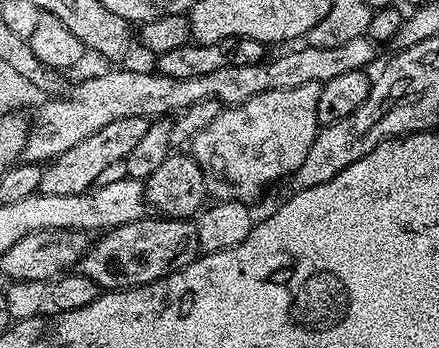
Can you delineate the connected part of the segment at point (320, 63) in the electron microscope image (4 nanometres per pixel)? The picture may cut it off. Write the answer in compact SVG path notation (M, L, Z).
M363 35L359 38L351 38L351 42L343 42L343 46L323 46L320 48L305 44L297 47L301 48L295 49L294 52L285 52L282 56L275 57L274 60L269 58L260 64L252 64L251 66L239 66L230 62L225 68L211 70L211 74L203 74L195 78L171 78L170 76L162 76L156 71L153 73L114 70L109 74L100 75L99 78L74 83L71 88L73 93L70 96L61 94L56 98L46 99L49 101L38 110L37 117L32 117L29 136L25 140L23 149L24 159L31 164L51 161L59 154L71 150L71 146L83 142L83 138L91 138L91 134L103 130L103 126L108 126L111 122L119 122L119 118L139 118L140 116L165 118L170 115L168 113L169 108L180 110L200 100L217 100L223 106L232 106L247 102L267 90L275 90L276 88L291 90L291 86L303 86L306 82L321 84L326 80L336 78L339 74L347 74L347 70L365 70L370 67L368 64L376 58L378 45L370 40L368 35Z

